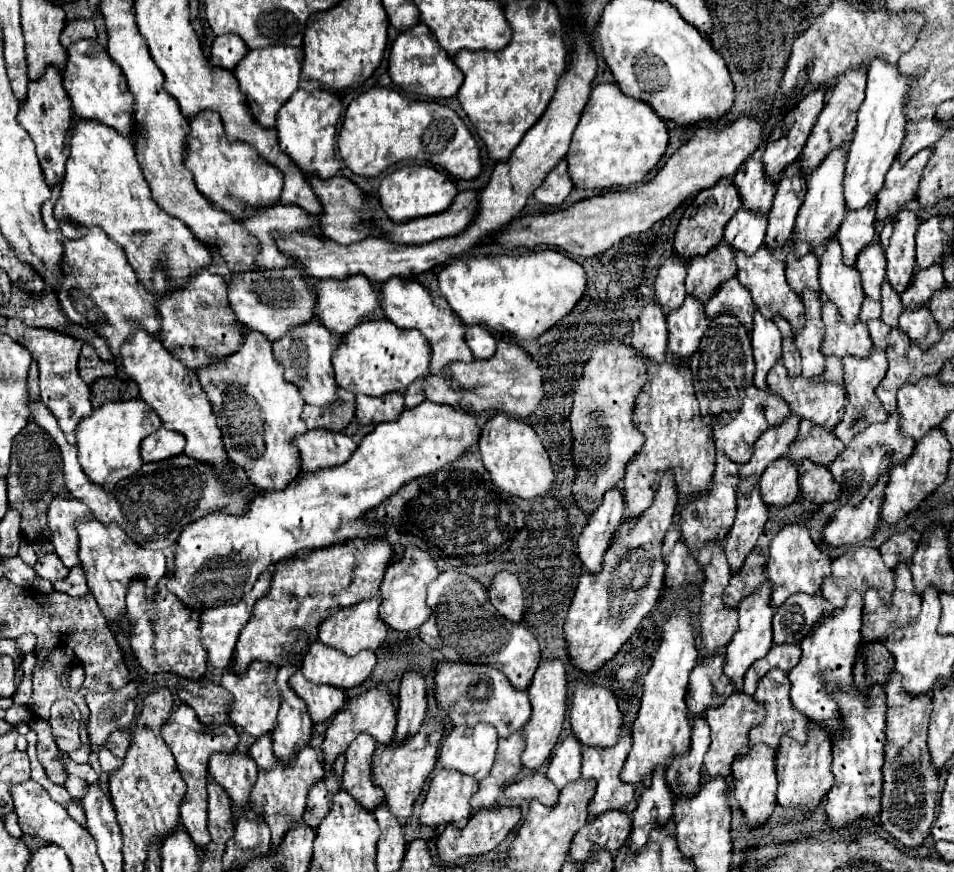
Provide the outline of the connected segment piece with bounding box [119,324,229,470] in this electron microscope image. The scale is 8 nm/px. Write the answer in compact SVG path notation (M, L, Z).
M135 324L135 332L125 344L121 346L121 368L129 380L137 382L139 396L159 414L163 420L163 426L167 430L181 432L187 440L185 454L215 464L215 468L227 468L229 470L229 458L223 452L223 442L219 440L219 426L215 424L215 416L211 412L211 404L195 376L193 370L189 370L181 360L171 356L163 344L149 334L145 328Z

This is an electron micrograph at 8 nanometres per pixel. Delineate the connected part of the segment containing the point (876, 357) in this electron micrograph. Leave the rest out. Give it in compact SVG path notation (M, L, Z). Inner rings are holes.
M881 350L871 352L867 358L855 358L855 356L845 356L843 358L843 368L845 368L845 390L847 390L847 406L845 406L845 414L841 418L841 422L833 428L833 432L845 442L849 444L849 440L861 432L863 428L867 428L873 422L885 420L887 412L885 408L879 404L879 398L875 396L875 388L879 386L879 382L883 380L885 372L887 372L887 356ZM863 418L867 418L869 422L861 422Z

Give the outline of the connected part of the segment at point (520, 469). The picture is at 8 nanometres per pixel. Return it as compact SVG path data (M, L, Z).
M497 414L485 422L479 438L479 450L483 464L491 474L491 482L511 496L543 496L553 484L553 466L545 446L533 426L519 418Z

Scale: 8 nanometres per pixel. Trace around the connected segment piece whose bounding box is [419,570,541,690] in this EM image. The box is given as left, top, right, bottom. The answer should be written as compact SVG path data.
M447 570L443 572L429 588L429 596L427 596L427 604L431 606L433 614L431 618L419 628L419 636L421 640L439 650L449 662L465 662L465 664L487 664L487 666L493 666L497 668L499 672L503 672L511 684L517 688L517 690L527 690L527 686L531 684L533 680L533 674L537 670L537 664L541 660L541 654L539 654L539 644L535 640L535 636L523 626L523 624L515 624L511 620L507 620L503 614L499 614L491 602L489 602L489 594L487 594L487 588L483 584L479 584L477 580L473 580L471 576L467 574L461 574L461 572L453 572L453 570Z

